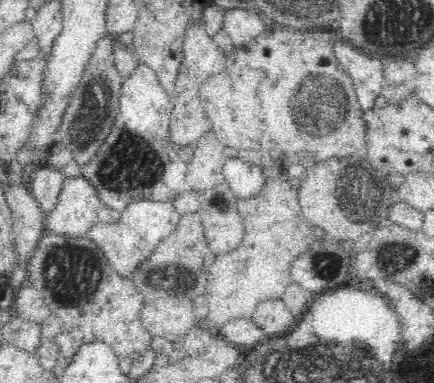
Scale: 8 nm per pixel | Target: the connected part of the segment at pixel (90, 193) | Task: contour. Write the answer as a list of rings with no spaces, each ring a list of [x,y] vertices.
[[[83,175],[64,176],[55,207],[45,214],[48,233],[81,238],[97,221],[101,207],[95,186]]]

